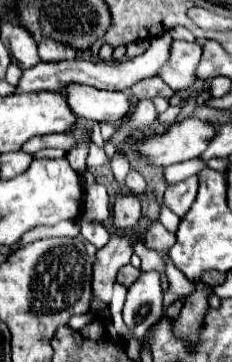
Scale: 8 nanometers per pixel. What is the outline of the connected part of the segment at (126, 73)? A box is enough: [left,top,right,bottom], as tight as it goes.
[17,34,171,92]

